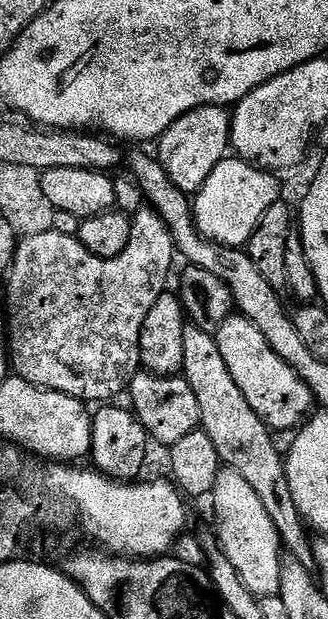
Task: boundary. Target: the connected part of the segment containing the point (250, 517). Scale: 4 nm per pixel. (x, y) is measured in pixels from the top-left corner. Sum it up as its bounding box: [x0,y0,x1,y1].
[209,468,285,597]

